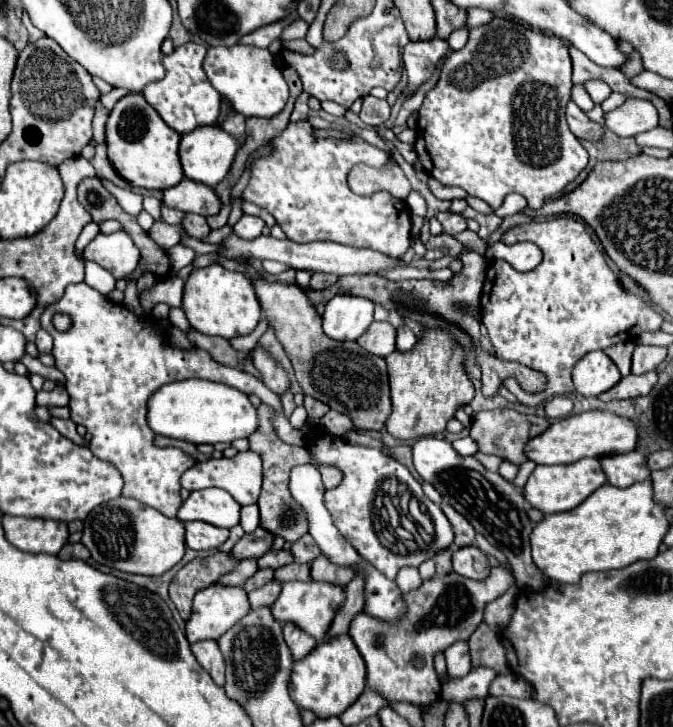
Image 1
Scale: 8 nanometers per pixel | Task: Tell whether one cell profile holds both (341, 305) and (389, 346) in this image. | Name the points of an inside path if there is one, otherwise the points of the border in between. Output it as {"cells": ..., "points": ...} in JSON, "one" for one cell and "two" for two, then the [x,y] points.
{"cells":"two","points":[[356,341],[359,337],[362,337],[362,334],[366,333],[366,330],[370,327],[370,324],[372,324],[372,322],[374,321]]}

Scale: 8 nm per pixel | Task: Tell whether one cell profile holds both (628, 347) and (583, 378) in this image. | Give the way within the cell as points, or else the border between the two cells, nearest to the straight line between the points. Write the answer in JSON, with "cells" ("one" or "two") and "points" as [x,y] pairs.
{"cells":"two","points":[[604,351],[604,354],[609,356],[610,360],[618,367],[623,377]]}

